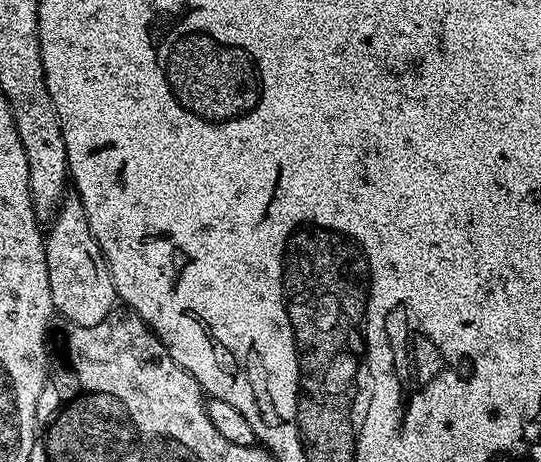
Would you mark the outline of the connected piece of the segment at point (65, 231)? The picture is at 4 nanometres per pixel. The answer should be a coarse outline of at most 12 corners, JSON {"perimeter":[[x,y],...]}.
{"perimeter":[[77,194],[45,232],[55,312],[100,325],[114,282]]}

